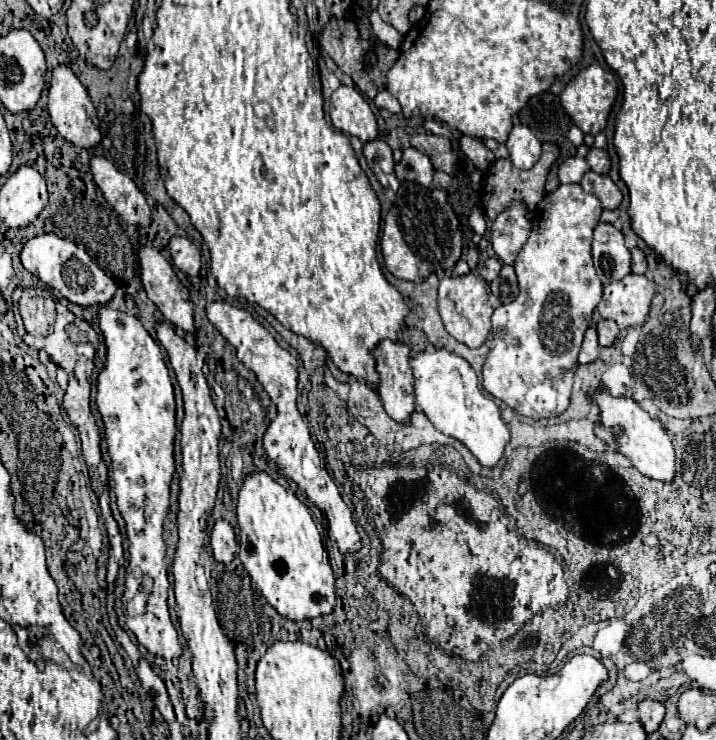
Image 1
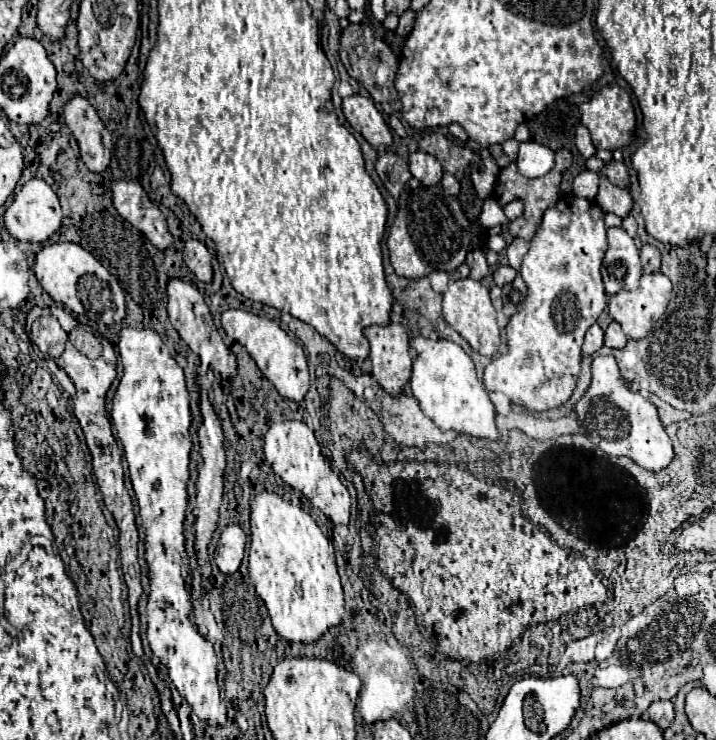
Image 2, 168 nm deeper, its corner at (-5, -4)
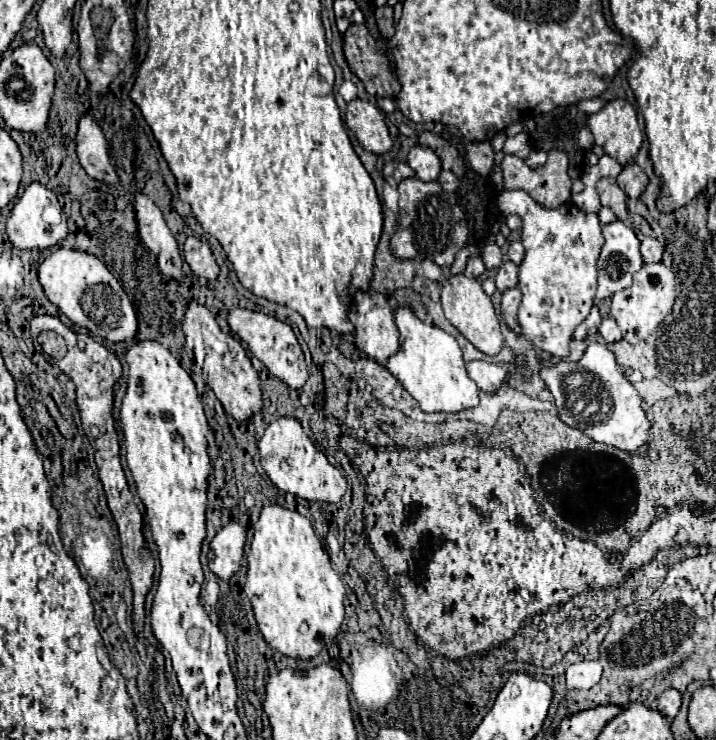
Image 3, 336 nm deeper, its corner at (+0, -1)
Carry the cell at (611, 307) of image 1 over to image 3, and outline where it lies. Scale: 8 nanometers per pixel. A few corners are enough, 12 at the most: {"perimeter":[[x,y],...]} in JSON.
{"perimeter":[[644,264],[616,292],[610,316],[630,344],[646,340],[672,310],[674,274]]}

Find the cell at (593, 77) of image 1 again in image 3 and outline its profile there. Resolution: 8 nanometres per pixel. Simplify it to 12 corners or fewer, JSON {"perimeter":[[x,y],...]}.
{"perimeter":[[610,100],[590,114],[594,144],[622,166],[644,140],[634,106]]}

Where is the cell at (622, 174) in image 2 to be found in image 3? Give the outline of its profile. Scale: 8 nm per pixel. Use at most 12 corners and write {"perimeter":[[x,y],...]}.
{"perimeter":[[634,162],[618,174],[620,186],[630,198],[638,198],[648,184],[646,174]]}

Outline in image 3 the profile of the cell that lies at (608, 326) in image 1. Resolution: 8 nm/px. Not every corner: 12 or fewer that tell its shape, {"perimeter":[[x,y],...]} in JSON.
{"perimeter":[[604,318],[598,332],[606,342],[622,338],[614,318]]}

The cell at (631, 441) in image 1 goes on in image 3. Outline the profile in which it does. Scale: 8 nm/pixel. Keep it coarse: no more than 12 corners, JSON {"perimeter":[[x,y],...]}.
{"perimeter":[[614,354],[540,372],[558,416],[594,442],[634,452],[650,420]]}

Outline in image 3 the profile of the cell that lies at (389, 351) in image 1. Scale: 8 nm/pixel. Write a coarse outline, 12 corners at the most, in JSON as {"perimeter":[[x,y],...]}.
{"perimeter":[[356,292],[354,342],[376,362],[400,350],[386,296]]}

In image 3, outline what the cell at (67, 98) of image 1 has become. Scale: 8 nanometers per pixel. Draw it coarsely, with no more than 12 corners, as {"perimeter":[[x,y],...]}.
{"perimeter":[[88,114],[78,120],[78,160],[94,180],[116,184],[106,138]]}

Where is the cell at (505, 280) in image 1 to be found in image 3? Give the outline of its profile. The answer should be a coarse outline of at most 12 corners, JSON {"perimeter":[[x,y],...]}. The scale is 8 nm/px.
{"perimeter":[[518,286],[502,292],[502,318],[514,332],[522,292]]}

